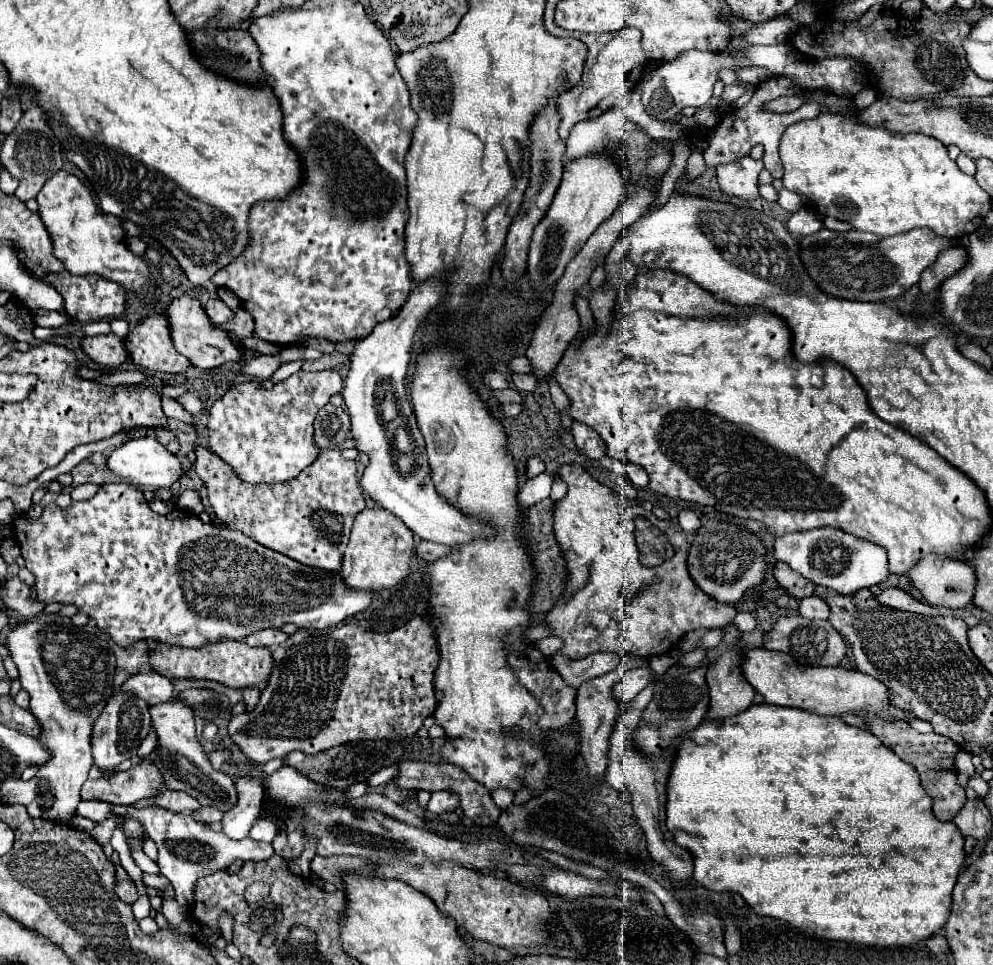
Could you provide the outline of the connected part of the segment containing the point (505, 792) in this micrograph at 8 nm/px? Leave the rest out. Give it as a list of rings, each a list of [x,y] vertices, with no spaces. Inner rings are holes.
[[[498,788],[491,792],[491,797],[497,807],[503,811],[513,803],[514,794],[508,789]]]

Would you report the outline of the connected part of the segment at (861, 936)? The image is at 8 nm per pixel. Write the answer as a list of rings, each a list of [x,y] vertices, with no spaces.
[[[770,703],[753,704],[740,715],[728,719],[704,721],[692,735],[686,735],[668,779],[666,827],[672,831],[674,841],[692,853],[694,881],[698,885],[704,885],[710,891],[736,891],[756,913],[782,919],[798,929],[808,929],[818,937],[880,947],[920,943],[944,927],[950,915],[952,889],[966,859],[962,833],[952,821],[942,823],[934,817],[930,795],[922,789],[914,765],[902,761],[866,729],[846,725],[838,717]]]

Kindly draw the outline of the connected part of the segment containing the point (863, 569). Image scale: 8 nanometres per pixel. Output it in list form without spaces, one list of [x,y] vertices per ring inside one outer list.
[[[816,527],[810,531],[782,535],[774,543],[774,557],[788,563],[794,571],[808,577],[810,581],[834,589],[842,595],[850,595],[858,589],[878,585],[890,575],[888,553],[884,547],[834,527]]]

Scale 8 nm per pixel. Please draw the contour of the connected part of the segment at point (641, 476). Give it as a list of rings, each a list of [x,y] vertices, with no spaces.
[[[626,463],[626,473],[628,473],[634,487],[646,487],[648,485],[648,473],[640,465]]]

